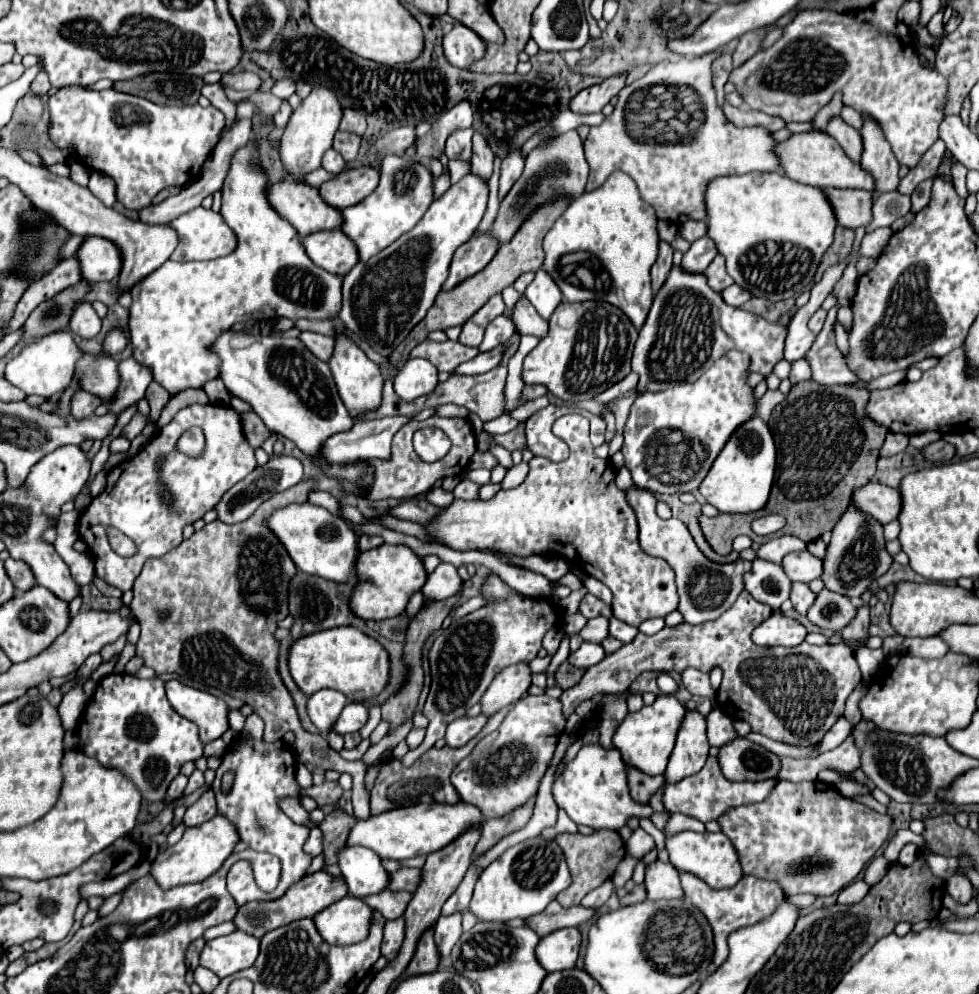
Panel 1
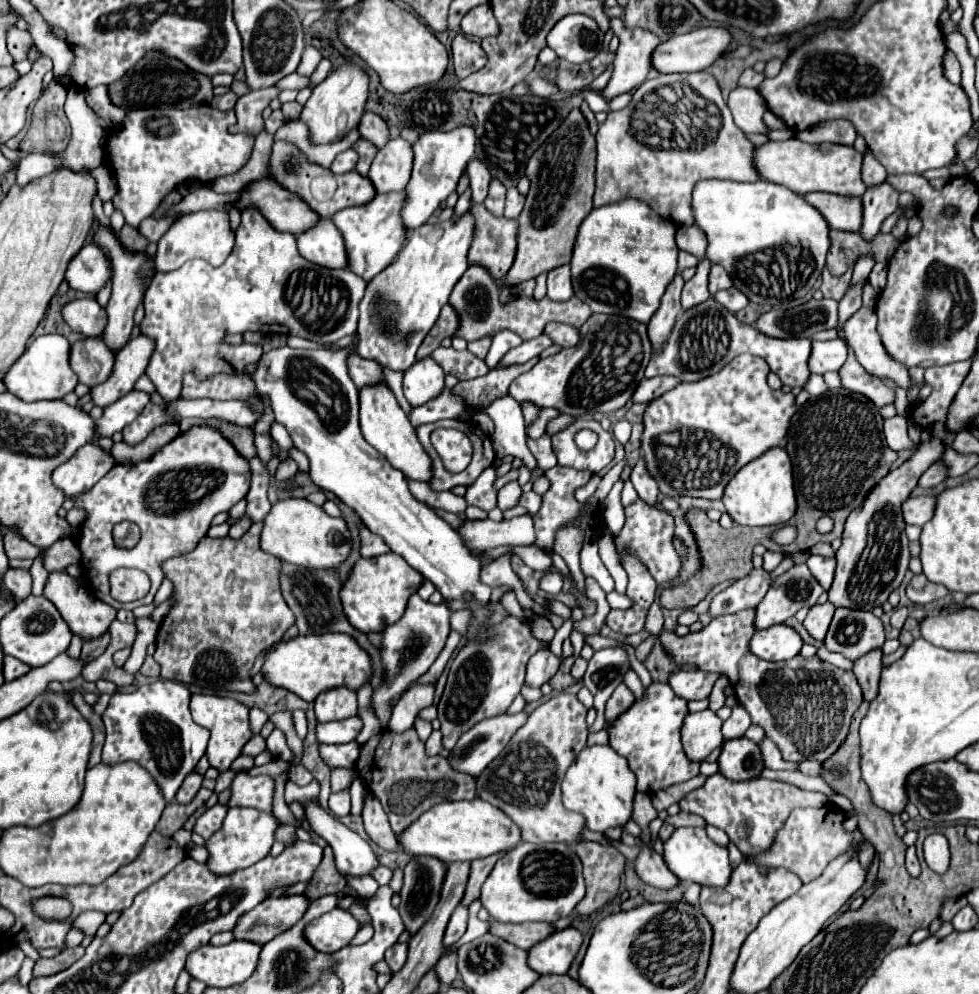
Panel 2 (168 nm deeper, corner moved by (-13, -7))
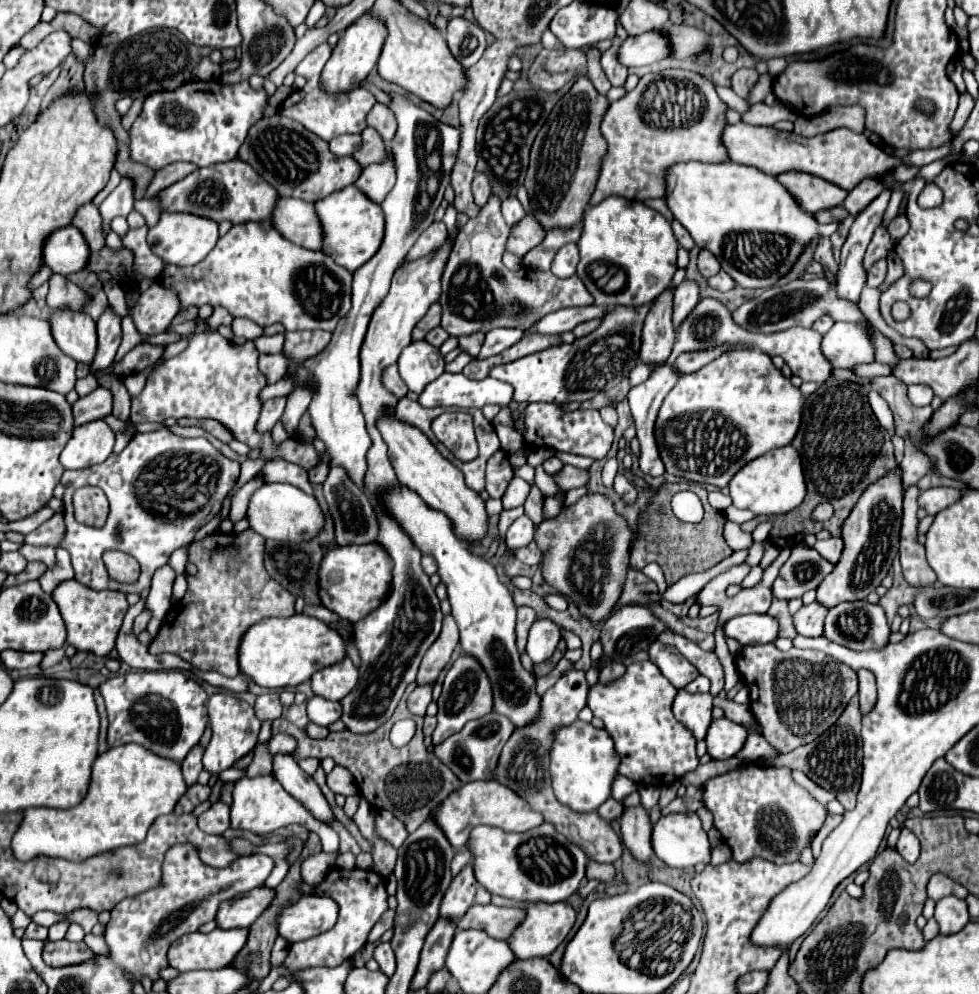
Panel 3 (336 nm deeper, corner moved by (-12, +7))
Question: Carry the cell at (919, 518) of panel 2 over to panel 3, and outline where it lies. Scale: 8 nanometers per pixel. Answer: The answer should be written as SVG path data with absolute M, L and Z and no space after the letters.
M936 486L936 488L928 488L928 490L920 492L918 506L924 508L930 516L934 516L934 514L944 510L946 506L950 506L950 502L954 502L958 498L960 498L960 490L946 488L946 486Z

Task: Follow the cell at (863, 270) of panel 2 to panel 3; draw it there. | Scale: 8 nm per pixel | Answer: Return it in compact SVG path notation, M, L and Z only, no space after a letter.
M901 190L892 191L890 202L883 216L882 226L887 228L890 222L897 216L904 193Z

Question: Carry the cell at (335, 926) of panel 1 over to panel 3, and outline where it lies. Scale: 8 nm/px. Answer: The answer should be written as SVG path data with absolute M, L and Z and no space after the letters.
M304 896L278 918L278 934L290 944L328 932L338 920L338 904L328 896Z

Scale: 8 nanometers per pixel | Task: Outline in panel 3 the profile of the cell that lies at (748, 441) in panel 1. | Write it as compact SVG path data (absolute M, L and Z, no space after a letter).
M782 446L782 448L770 450L768 454L762 454L760 458L742 466L742 470L736 472L734 478L730 480L728 488L730 488L732 504L736 508L748 508L756 516L786 514L788 510L794 510L796 506L800 506L800 502L804 500L804 494L806 494L800 456L792 446Z

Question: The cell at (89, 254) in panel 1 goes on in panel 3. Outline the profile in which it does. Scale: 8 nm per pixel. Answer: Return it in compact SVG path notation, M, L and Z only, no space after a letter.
M76 226L56 230L56 234L52 234L52 238L44 244L44 264L52 270L52 274L68 276L82 272L88 266L88 258L88 242Z

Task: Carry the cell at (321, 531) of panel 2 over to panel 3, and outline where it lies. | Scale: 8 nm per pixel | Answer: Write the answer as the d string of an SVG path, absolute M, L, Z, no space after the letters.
M266 484L254 492L248 506L250 528L264 538L280 542L306 542L314 540L324 530L324 512L314 496L308 496L292 484Z

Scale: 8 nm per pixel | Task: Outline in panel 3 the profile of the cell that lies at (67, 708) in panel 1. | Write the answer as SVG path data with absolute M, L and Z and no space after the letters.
M162 566L160 570L156 570L154 578L152 578L152 586L150 586L150 594L146 596L146 612L152 614L152 618L164 620L166 612L170 610L172 602L172 582L174 582L176 574L170 566Z

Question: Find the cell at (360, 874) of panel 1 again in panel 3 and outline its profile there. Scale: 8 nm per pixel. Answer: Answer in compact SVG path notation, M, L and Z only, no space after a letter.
M276 754L274 756L274 778L290 792L296 800L304 804L304 808L322 824L334 822L334 812L324 794L320 792L316 780L308 776L292 756Z

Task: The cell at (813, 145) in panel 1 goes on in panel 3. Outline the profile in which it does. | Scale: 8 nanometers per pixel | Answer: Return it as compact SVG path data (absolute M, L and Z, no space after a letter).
M740 122L734 126L730 124L726 126L722 142L728 148L730 160L736 164L754 166L772 176L778 176L790 170L808 172L844 190L852 190L856 184L860 184L860 178L868 178L868 174L872 174L874 178L882 178L888 170L894 170L900 164L896 156L886 154L884 150L876 148L864 134L856 134L848 128L838 128L826 134L806 138L794 132L776 130L772 126L752 126L752 124Z

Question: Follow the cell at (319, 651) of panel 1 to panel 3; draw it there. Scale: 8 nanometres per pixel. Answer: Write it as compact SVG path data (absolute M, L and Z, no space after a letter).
M296 614L290 618L266 618L258 626L248 628L240 646L240 672L248 674L256 684L266 688L298 686L312 678L314 672L338 664L346 658L346 640L338 630L322 620Z

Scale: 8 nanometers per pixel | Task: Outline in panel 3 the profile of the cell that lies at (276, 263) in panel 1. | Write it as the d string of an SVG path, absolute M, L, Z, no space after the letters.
M270 220L264 222L244 222L230 228L226 236L220 238L216 248L204 258L202 262L194 266L174 266L166 264L158 282L174 290L180 300L180 312L196 306L202 308L204 304L210 304L212 308L222 306L232 316L248 318L256 322L258 326L270 326L280 322L286 330L334 330L340 318L344 318L350 310L350 298L352 298L352 272L348 272L344 266L338 266L328 254L314 252L308 248L300 248L292 242L288 242Z

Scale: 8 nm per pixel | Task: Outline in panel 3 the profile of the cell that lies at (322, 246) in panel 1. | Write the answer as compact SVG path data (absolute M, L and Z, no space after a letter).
M280 198L276 212L272 214L272 224L278 226L284 238L308 250L320 250L324 244L322 222L312 202L300 202L298 198Z

